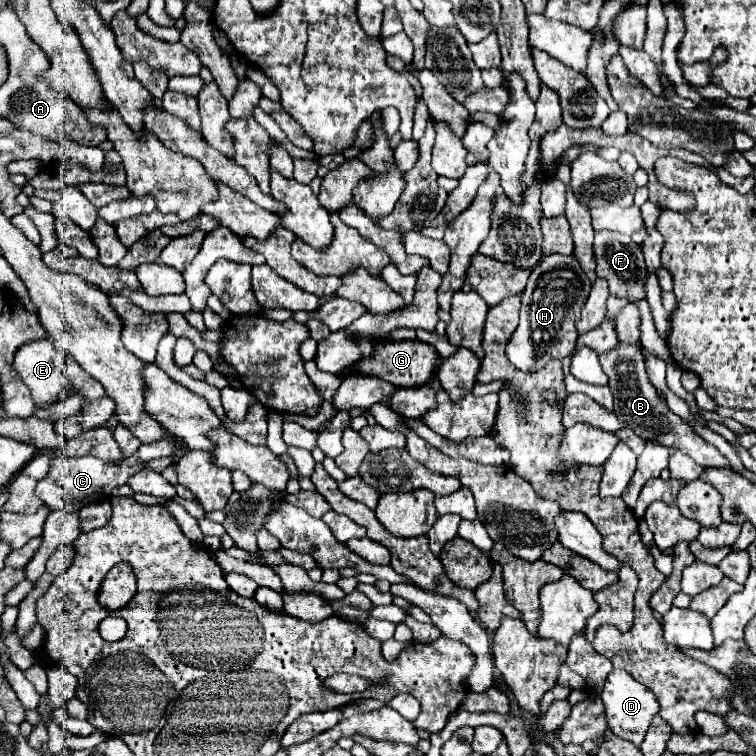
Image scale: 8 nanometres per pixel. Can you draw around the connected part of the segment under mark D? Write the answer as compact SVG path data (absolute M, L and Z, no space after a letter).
M624 670L610 672L610 676L606 678L606 684L604 684L604 690L600 694L600 700L604 702L604 708L606 708L606 722L608 722L610 732L614 736L630 740L636 746L642 744L642 740L652 724L652 718L660 712L658 698L644 684L640 684L632 676L628 676Z

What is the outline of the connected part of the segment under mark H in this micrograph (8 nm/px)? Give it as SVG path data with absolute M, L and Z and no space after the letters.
M552 254L544 258L534 270L522 292L520 324L506 344L506 358L510 364L522 372L536 372L554 358L566 358L578 340L576 322L580 320L580 310L588 300L590 280L580 270L574 256Z

